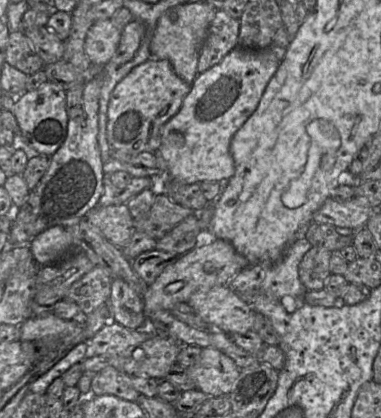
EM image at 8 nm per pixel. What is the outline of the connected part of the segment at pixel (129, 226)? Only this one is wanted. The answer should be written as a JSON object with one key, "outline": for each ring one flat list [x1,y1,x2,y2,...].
{"outline":[[114,204,92,208,85,218,96,226,114,245,123,248,130,240,134,228,134,219,126,204]]}

